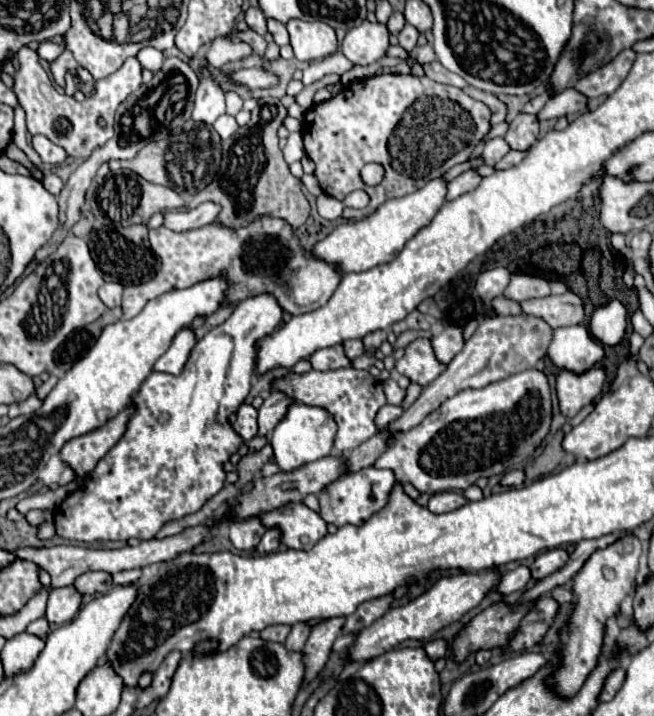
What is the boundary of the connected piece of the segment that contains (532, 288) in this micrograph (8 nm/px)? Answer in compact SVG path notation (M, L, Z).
M511 274L511 282L505 288L505 296L515 302L547 296L549 292L551 292L549 282L541 276L531 276L531 274Z

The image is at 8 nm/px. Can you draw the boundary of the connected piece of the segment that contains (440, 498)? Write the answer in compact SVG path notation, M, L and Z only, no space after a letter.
M441 492L441 494L431 496L431 500L429 500L429 510L435 512L435 514L451 512L451 510L463 506L465 502L467 502L467 498L463 498L463 496L457 494L457 492Z

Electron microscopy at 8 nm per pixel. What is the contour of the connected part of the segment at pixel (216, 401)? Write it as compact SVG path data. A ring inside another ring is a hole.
M263 294L245 300L221 326L215 326L205 338L197 342L181 376L151 372L151 376L129 402L135 412L131 414L121 440L97 462L95 470L85 478L81 488L59 504L59 512L55 510L55 532L61 538L77 542L129 538L149 540L167 520L201 510L201 506L225 486L223 464L233 454L237 454L239 446L243 444L243 438L229 424L229 416L237 412L249 394L251 378L257 366L257 344L261 338L275 332L281 316L283 312L273 296Z

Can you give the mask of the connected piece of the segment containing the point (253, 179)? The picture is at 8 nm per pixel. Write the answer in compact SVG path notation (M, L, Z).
M259 98L257 108L251 112L251 122L239 130L239 138L235 138L233 146L223 146L227 150L223 150L223 160L215 180L203 192L195 194L187 208L215 200L223 206L223 212L217 220L221 224L231 224L231 228L239 228L239 224L247 224L247 220L255 220L255 216L265 214L285 218L293 228L299 228L309 216L309 202L301 190L301 180L289 172L289 166L279 148L277 128L285 116L287 110L279 98Z

